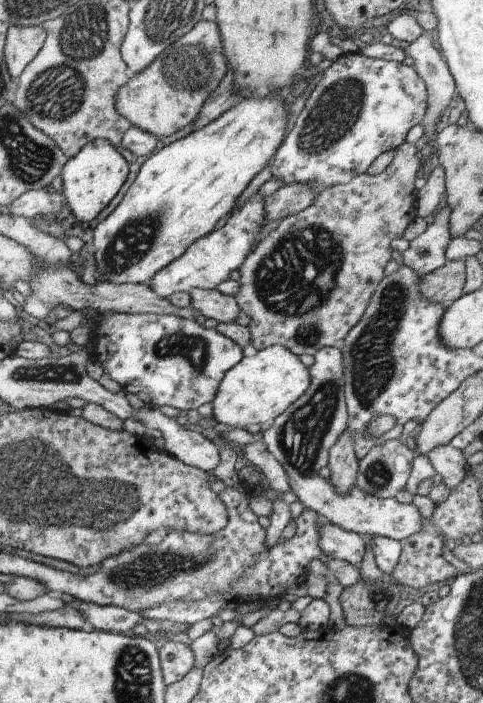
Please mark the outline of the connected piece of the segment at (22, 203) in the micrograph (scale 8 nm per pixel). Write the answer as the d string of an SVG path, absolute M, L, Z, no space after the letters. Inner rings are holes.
M32 189L19 197L16 197L10 204L10 212L16 218L26 217L31 219L38 215L46 218L68 220L66 210L67 200L64 193L49 193L42 189Z

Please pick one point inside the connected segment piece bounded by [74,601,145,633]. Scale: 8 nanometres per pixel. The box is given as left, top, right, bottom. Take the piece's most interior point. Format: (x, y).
(111, 618)

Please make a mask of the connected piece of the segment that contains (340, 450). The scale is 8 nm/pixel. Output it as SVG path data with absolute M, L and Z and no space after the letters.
M346 427L329 452L330 483L345 493L356 488L359 458L355 453L355 436Z

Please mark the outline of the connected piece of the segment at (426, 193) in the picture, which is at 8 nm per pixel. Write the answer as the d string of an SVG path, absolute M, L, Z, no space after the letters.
M437 165L430 171L430 176L425 186L417 193L417 216L425 218L435 214L445 200L445 170L442 165Z

